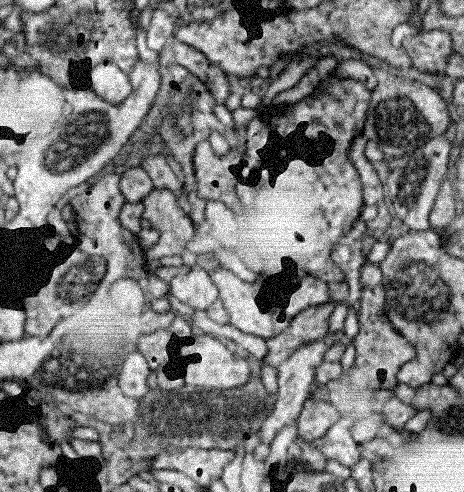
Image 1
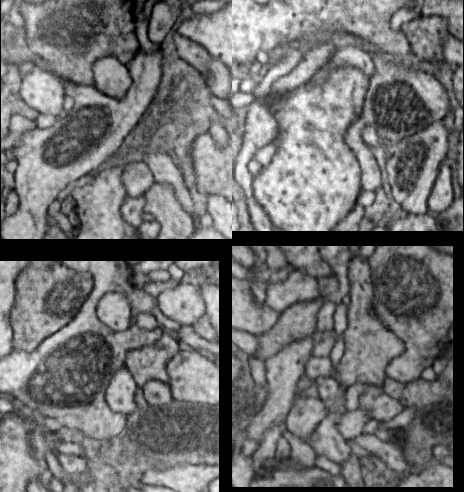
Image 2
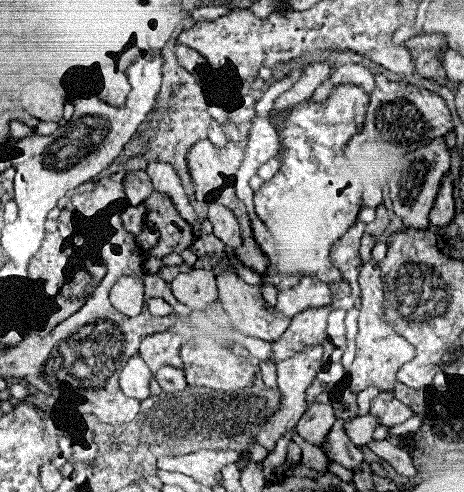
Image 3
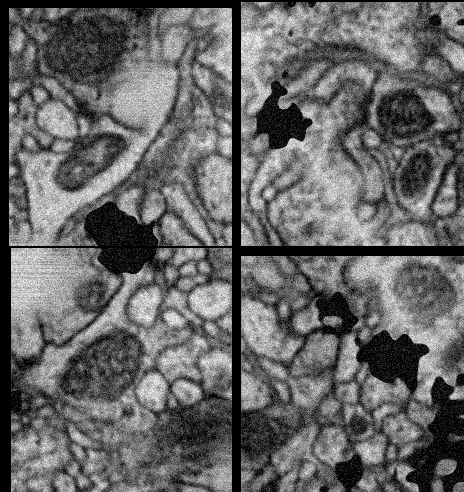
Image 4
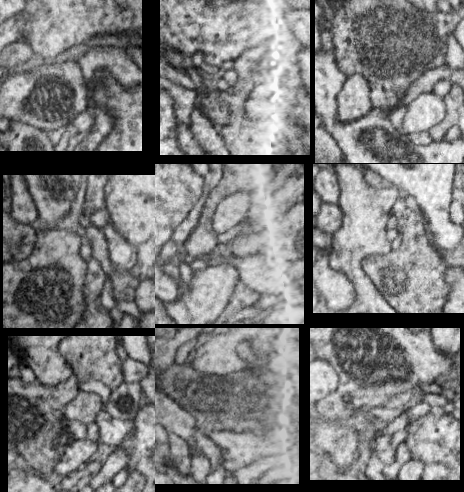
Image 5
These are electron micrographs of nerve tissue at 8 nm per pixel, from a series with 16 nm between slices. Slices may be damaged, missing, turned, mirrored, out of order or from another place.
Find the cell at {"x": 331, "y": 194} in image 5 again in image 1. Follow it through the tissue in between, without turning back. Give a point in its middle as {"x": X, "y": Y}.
{"x": 135, "y": 183}

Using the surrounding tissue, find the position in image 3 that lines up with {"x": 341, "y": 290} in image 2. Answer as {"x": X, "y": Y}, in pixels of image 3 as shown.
{"x": 352, "y": 295}

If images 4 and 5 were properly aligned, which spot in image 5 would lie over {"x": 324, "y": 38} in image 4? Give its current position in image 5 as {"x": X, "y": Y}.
{"x": 128, "y": 22}

